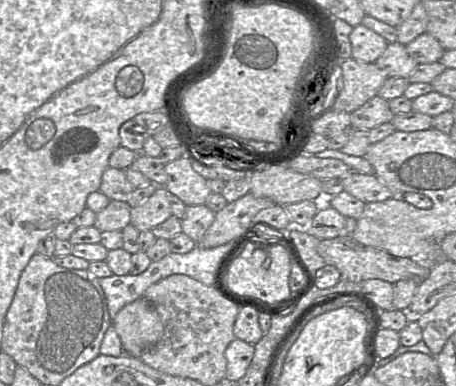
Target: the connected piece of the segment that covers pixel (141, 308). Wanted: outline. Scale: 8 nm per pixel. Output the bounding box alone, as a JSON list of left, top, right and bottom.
[113,297,163,358]

